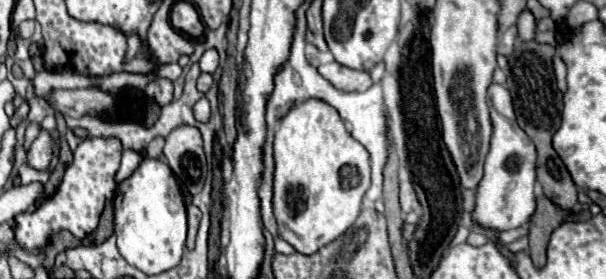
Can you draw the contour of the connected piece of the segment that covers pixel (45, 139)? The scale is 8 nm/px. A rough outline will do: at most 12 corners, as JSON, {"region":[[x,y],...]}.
{"region":[[46,129],[26,151],[28,167],[48,171],[54,139]]}

